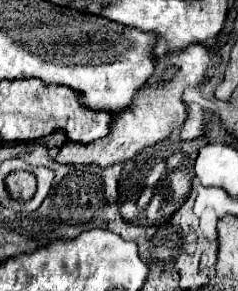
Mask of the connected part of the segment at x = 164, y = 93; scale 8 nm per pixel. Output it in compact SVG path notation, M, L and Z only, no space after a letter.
M192 44L182 52L170 52L164 58L156 62L154 76L146 82L142 90L138 90L132 106L118 116L114 116L112 130L106 138L92 142L92 144L78 144L78 142L66 142L56 162L60 164L96 164L100 168L108 168L114 164L124 164L132 160L136 154L140 154L144 148L154 146L158 142L164 142L174 130L180 130L180 126L188 118L188 104L184 102L186 90L200 90L214 68L220 66L220 56L216 52L210 52L202 44Z

